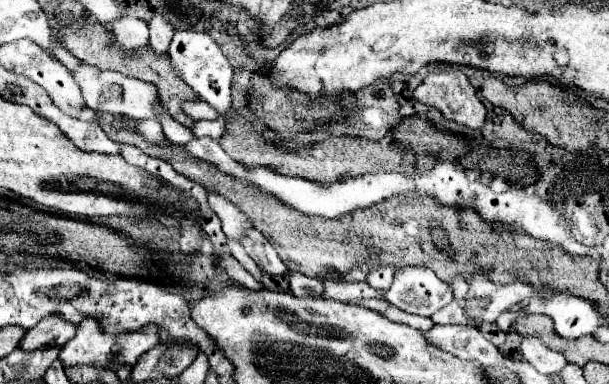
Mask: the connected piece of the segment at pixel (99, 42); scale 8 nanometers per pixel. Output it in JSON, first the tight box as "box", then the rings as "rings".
{"box":[59,19,199,127],"rings":[[[89,19],[61,23],[59,25],[59,41],[67,51],[71,51],[75,57],[79,57],[85,63],[91,63],[99,69],[113,69],[113,71],[119,71],[127,77],[135,77],[135,79],[155,83],[159,87],[161,101],[169,109],[169,113],[179,123],[187,125],[187,127],[189,127],[189,123],[195,123],[195,119],[191,119],[189,115],[183,113],[183,103],[185,101],[199,101],[199,95],[195,95],[195,91],[191,91],[191,87],[187,87],[187,83],[183,83],[183,79],[179,79],[179,75],[175,75],[175,71],[171,67],[171,59],[167,59],[167,53],[155,53],[149,45],[141,47],[133,53],[127,53],[117,45],[115,35],[109,33],[103,23],[93,23]]]}

